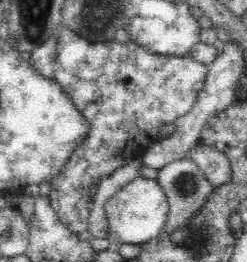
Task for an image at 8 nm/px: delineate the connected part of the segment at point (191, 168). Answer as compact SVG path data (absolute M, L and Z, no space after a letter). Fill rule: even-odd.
M188 156L163 166L157 171L156 179L169 203L168 220L163 230L166 235L186 227L212 194L213 184Z

